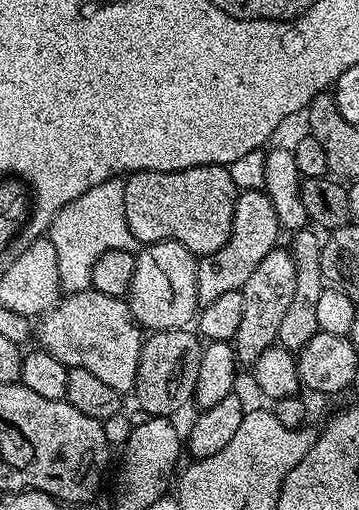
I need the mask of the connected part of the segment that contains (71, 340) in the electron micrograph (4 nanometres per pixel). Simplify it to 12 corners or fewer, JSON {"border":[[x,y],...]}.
{"border":[[62,296],[35,341],[134,392],[143,330],[128,300]]}

